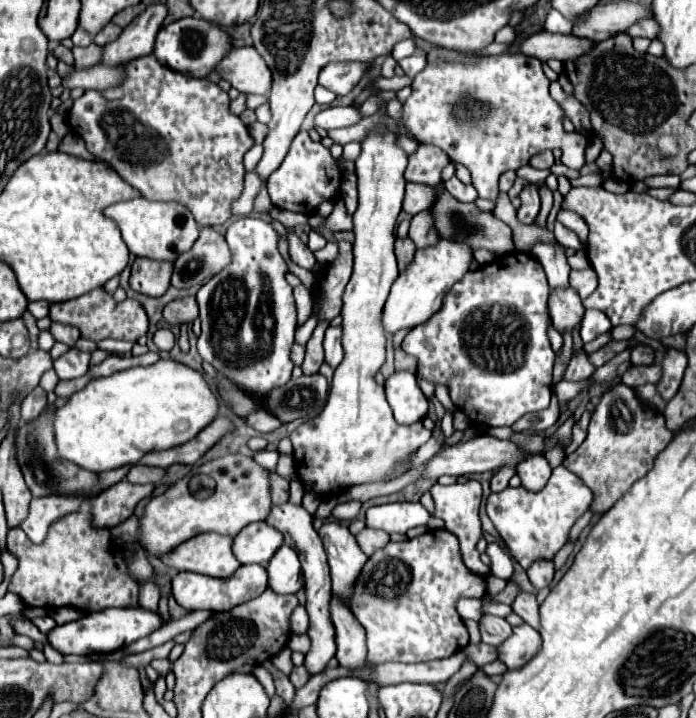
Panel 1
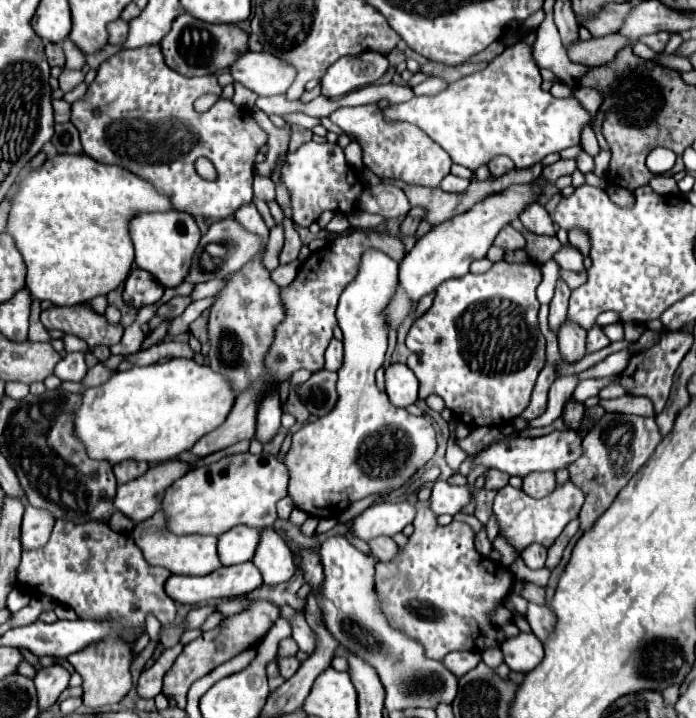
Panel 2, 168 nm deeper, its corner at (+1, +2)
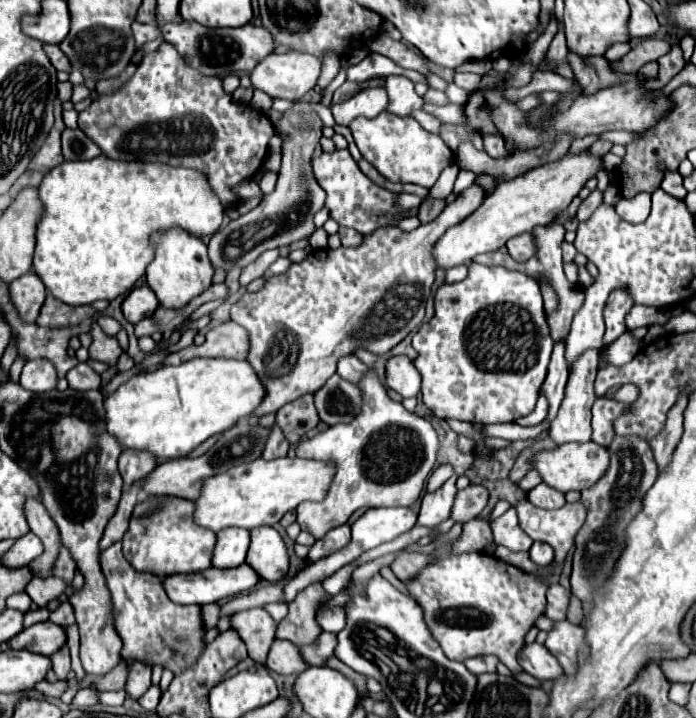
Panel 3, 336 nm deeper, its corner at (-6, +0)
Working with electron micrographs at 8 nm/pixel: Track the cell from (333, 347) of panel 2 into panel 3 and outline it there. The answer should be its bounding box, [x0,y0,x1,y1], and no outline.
[337,355,367,385]

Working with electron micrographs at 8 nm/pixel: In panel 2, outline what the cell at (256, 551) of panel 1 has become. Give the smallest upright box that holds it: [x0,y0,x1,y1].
[218,527,260,565]

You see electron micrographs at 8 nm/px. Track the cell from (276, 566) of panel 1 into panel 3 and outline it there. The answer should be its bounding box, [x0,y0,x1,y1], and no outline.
[247,527,289,583]

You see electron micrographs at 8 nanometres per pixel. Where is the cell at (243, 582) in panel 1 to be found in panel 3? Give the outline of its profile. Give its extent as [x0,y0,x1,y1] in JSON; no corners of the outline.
[163,563,259,605]

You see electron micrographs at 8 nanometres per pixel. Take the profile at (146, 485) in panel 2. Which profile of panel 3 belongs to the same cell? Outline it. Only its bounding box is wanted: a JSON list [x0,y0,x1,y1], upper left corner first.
[143,419,271,499]

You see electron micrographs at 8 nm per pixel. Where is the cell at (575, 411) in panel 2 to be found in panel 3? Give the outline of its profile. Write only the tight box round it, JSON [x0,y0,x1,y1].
[549,351,599,445]

